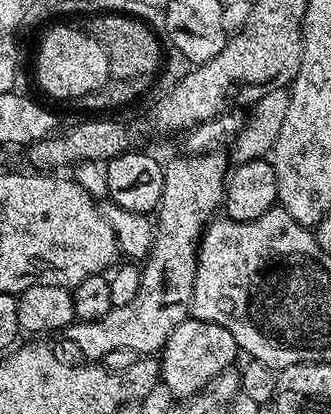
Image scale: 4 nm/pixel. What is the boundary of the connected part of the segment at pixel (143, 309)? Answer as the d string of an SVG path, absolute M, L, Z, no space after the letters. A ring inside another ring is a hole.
M224 150L214 152L198 152L176 156L164 164L164 185L158 209L160 221L155 221L152 247L142 264L142 286L138 286L138 294L126 302L126 306L112 307L102 318L82 320L64 329L62 336L66 338L88 362L103 361L110 350L134 350L137 354L156 354L163 349L166 338L174 334L174 326L189 319L194 298L194 278L196 277L196 254L200 251L200 238L204 229L212 223L221 211L224 202L224 185L230 171L229 153Z

